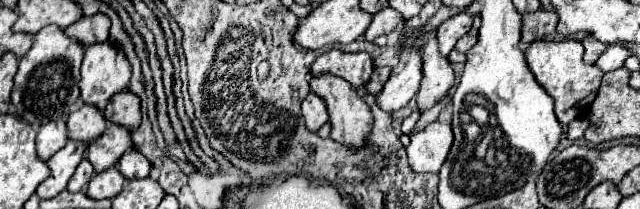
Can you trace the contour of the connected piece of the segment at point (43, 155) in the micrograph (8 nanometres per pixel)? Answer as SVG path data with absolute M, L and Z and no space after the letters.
M56 119L56 121L48 121L46 125L42 125L42 129L38 131L38 139L36 139L36 151L40 155L40 159L48 161L58 149L62 149L68 141L66 135L66 121L64 119Z

